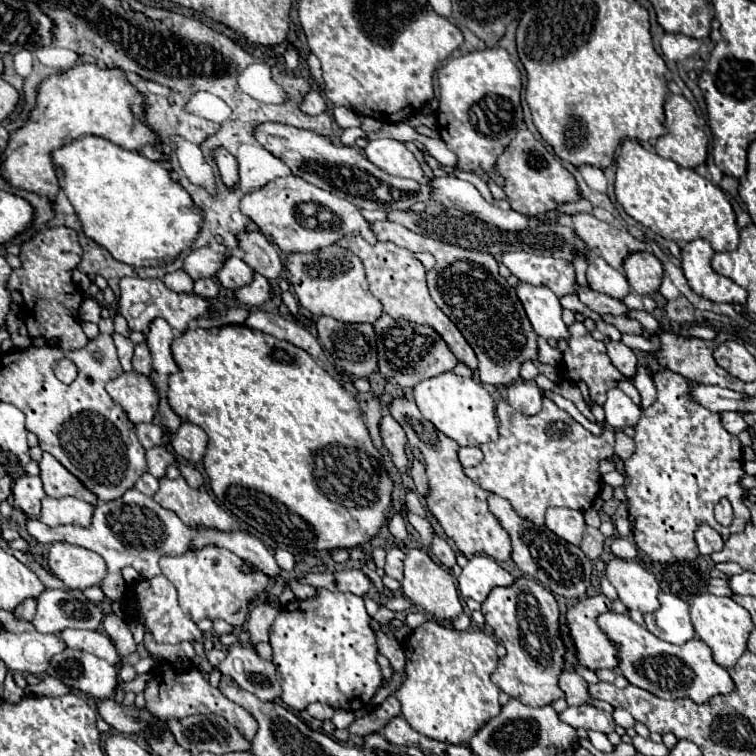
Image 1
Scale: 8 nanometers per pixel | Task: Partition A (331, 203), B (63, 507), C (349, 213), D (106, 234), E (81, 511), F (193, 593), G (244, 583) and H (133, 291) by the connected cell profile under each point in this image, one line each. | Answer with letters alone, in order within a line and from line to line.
A C
B E
D
F G
H

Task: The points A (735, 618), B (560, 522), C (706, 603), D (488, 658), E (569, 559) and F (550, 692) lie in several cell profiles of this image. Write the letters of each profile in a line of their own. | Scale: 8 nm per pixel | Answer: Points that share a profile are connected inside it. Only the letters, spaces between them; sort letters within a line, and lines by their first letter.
A C
B
D
E
F

